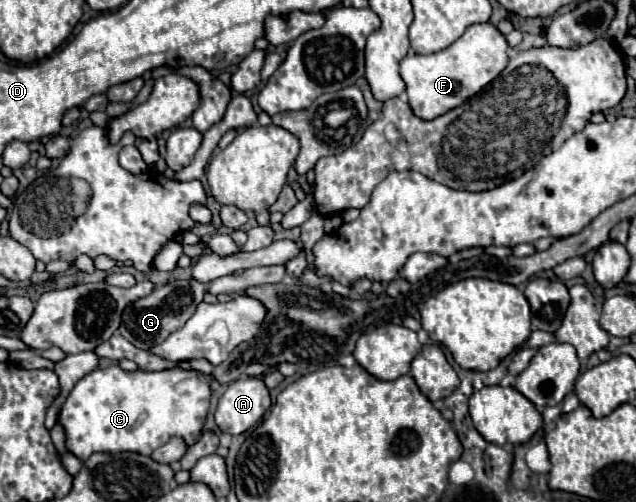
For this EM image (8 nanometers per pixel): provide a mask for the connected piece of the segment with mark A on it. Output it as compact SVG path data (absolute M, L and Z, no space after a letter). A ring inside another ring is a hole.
M261 377L237 379L219 399L215 423L223 433L241 435L265 415L267 407L271 407L271 399Z

